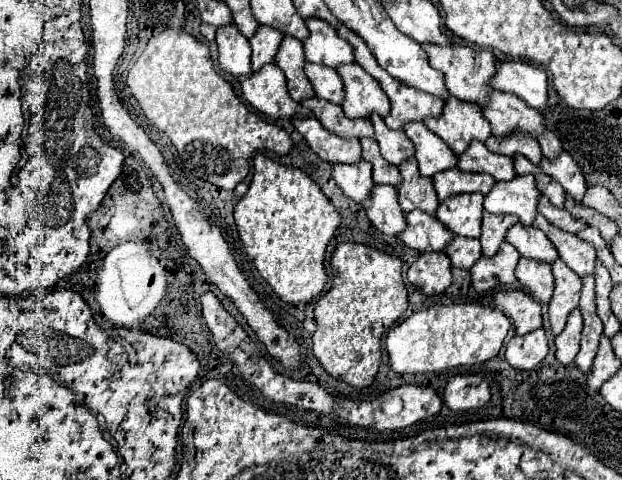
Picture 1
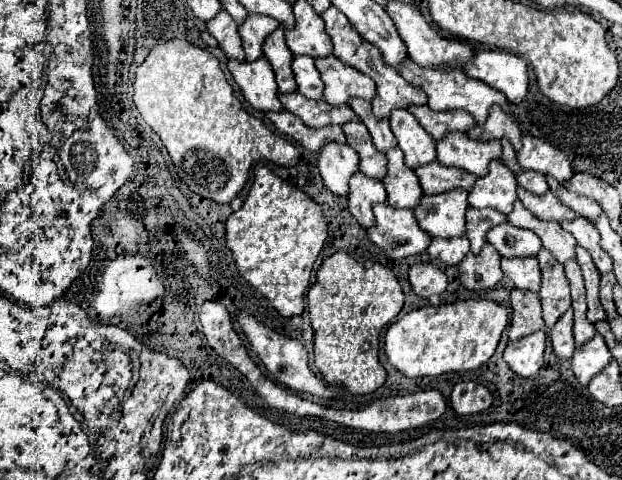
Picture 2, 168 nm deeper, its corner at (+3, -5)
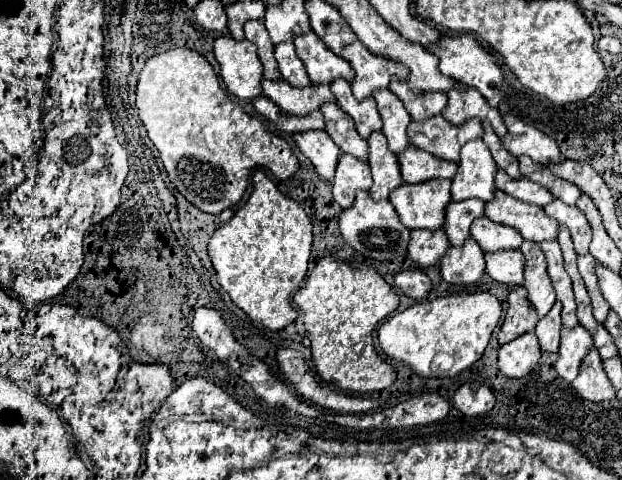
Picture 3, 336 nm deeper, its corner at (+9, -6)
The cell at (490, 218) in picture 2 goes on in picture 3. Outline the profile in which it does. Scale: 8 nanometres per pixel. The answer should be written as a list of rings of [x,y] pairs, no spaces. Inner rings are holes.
[[[465,199],[465,201],[451,201],[445,207],[445,225],[443,231],[449,237],[451,245],[463,245],[469,237],[469,227],[477,217],[483,217],[483,201]]]

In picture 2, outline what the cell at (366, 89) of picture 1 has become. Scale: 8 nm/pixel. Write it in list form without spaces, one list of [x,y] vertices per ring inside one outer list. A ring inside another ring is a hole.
[[[335,56],[317,58],[317,70],[325,82],[325,100],[331,106],[347,106],[351,98],[371,102],[375,98],[375,84],[359,70],[343,64]]]

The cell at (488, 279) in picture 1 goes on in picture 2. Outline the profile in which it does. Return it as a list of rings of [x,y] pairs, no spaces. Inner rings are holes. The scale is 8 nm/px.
[[[485,244],[481,254],[467,254],[459,264],[459,278],[469,290],[493,288],[501,278],[501,256],[491,244]]]

